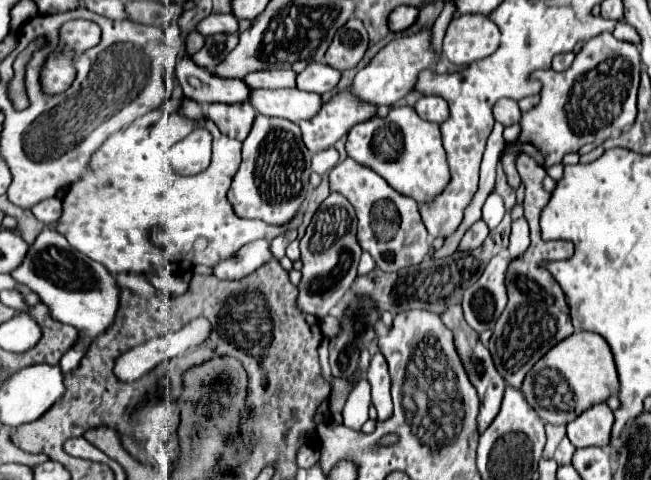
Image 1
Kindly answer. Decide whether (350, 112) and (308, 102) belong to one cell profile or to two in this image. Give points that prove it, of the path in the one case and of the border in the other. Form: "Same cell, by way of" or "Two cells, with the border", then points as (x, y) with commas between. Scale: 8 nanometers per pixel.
Two cells, with the border (299, 125), (303, 120), (310, 120), (311, 118), (314, 118), (316, 116), (316, 113), (319, 113), (321, 111), (321, 108), (324, 104)

